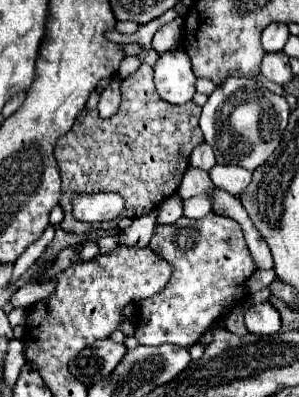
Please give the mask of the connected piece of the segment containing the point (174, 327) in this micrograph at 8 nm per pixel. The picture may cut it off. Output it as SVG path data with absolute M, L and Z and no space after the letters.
M209 212L201 220L181 216L171 226L155 226L149 248L169 262L171 278L165 290L139 302L139 322L135 338L139 344L159 346L163 342L193 346L219 318L247 300L247 280L255 272L255 262L247 250L241 226L221 214Z

